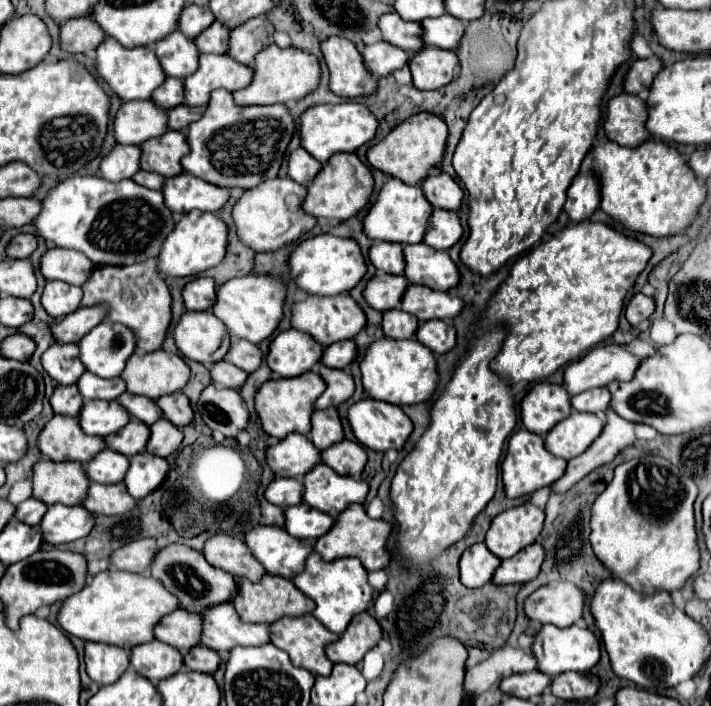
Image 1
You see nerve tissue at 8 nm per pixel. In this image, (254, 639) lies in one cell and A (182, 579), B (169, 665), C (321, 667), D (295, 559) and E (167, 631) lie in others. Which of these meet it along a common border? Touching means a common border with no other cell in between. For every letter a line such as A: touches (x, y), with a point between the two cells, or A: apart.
A: touches (215, 606)
B: apart
C: touches (270, 632)
D: apart
E: touches (202, 627)

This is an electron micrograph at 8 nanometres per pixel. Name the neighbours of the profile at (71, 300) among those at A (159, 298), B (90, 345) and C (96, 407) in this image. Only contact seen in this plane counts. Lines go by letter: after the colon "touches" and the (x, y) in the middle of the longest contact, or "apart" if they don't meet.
A: touches (82, 295)
B: apart
C: apart

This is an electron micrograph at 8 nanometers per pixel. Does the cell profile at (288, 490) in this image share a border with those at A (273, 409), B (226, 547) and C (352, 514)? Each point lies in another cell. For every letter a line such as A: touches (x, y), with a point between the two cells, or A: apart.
A: apart
B: apart
C: apart

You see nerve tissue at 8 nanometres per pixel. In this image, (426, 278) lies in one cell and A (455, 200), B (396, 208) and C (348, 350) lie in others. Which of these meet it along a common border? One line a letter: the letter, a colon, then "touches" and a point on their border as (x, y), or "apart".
A: apart
B: touches (412, 243)
C: apart

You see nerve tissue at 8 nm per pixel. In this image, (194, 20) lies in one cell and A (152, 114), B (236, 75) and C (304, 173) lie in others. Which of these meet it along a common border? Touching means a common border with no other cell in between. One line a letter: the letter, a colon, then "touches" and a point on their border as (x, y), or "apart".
A: apart
B: apart
C: apart

